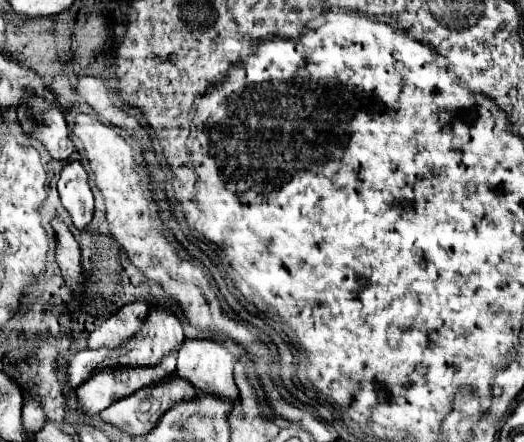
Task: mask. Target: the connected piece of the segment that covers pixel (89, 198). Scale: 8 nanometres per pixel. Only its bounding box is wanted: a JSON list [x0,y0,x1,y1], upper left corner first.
[57,161,93,231]

